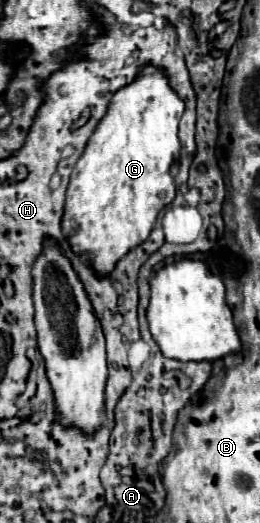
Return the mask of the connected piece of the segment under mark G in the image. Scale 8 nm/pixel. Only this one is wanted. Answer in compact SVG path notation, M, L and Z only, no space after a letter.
M142 65L132 83L124 85L112 95L104 119L98 123L96 131L88 139L84 153L80 155L66 191L66 207L62 217L62 229L76 253L92 251L92 267L106 275L122 255L144 243L154 227L158 213L172 203L176 195L176 183L172 167L180 155L178 123L184 113L182 97L168 85L168 73L162 67Z

